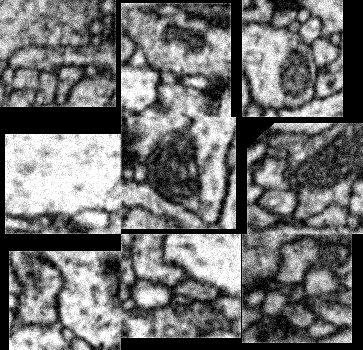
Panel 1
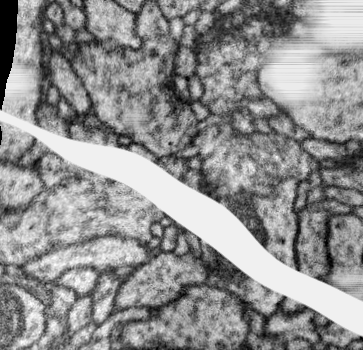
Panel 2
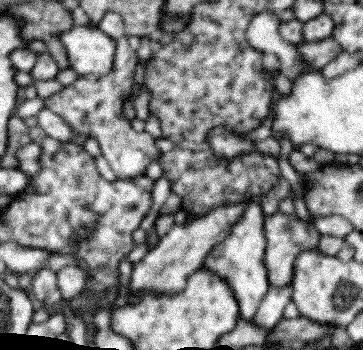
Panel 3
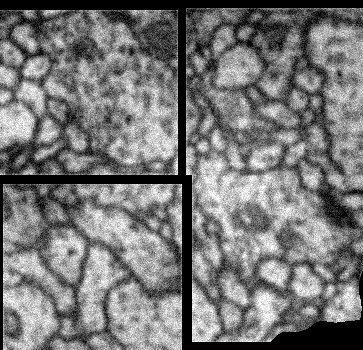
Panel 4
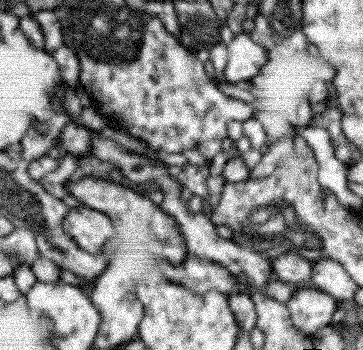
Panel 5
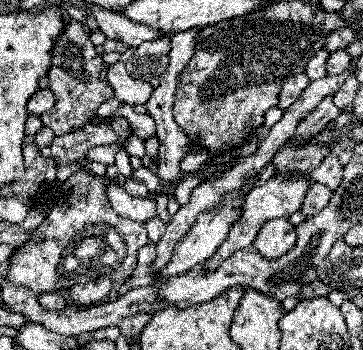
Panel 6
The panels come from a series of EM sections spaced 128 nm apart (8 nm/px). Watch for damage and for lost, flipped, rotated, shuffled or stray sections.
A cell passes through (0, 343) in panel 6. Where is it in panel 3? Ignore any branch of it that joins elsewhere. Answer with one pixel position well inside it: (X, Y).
(72, 202)

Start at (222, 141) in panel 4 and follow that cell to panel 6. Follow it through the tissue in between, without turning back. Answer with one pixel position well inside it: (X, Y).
(106, 155)

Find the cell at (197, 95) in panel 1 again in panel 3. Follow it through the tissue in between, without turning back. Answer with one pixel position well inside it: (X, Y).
(94, 106)

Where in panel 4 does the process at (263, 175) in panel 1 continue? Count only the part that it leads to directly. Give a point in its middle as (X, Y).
(24, 36)

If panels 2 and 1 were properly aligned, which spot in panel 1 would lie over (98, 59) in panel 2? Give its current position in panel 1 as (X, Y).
(44, 262)

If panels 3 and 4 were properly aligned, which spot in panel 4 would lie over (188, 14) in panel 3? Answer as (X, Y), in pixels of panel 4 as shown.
(150, 31)

